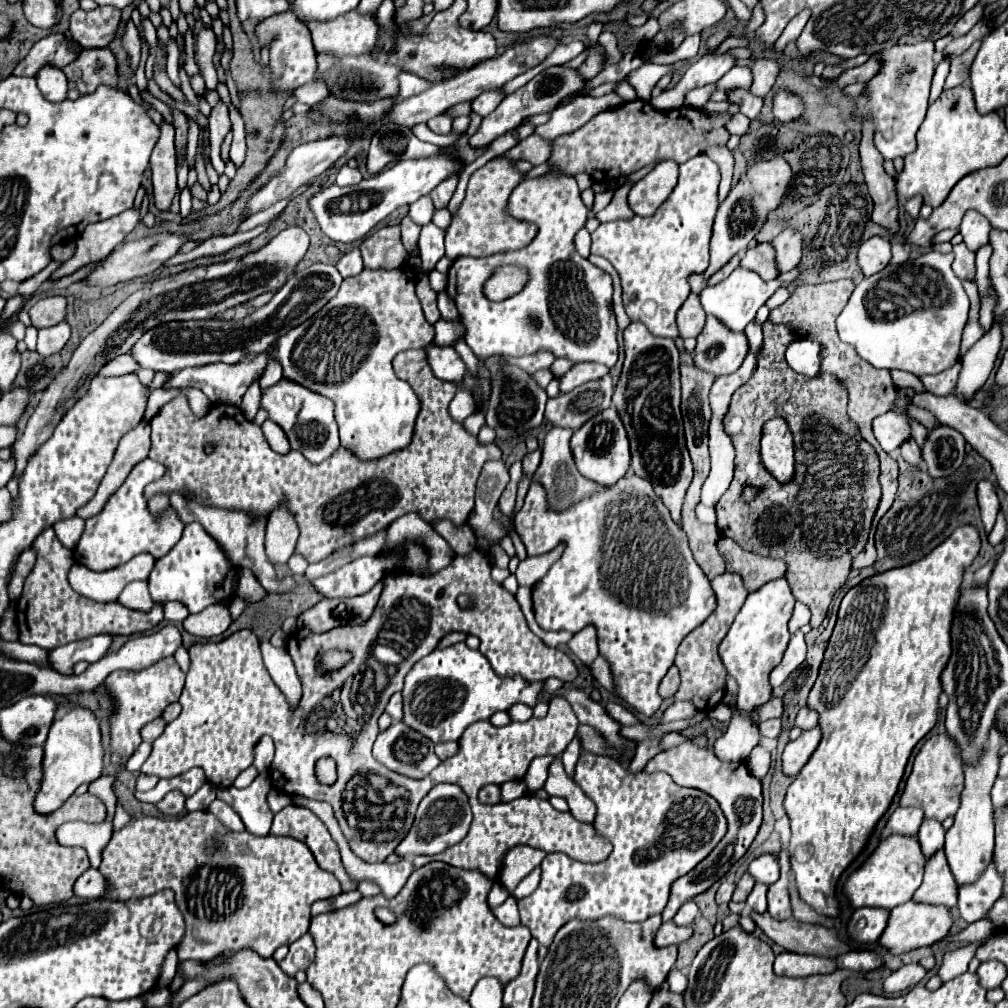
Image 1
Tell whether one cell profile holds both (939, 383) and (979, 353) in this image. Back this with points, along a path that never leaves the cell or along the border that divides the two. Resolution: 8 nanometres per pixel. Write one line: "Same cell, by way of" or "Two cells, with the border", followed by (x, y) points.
Two cells, with the border (955, 392), (955, 387), (961, 369), (963, 368), (962, 361), (960, 359)

